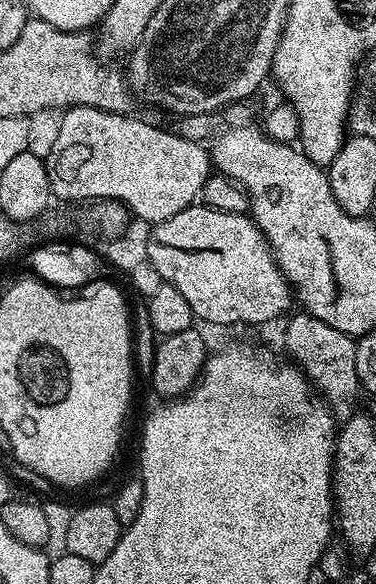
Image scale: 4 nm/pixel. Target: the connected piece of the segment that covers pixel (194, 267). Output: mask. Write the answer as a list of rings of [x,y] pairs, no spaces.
[[[205,204],[184,208],[184,212],[176,212],[176,216],[168,220],[153,223],[146,261],[160,272],[165,285],[176,288],[176,292],[181,292],[184,300],[192,304],[195,319],[202,321],[203,318],[214,326],[238,326],[241,322],[258,326],[261,322],[280,317],[289,308],[290,302],[292,306],[290,281],[282,275],[262,229],[246,214],[214,210]]]

